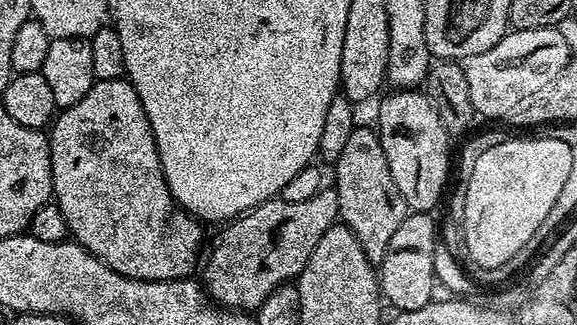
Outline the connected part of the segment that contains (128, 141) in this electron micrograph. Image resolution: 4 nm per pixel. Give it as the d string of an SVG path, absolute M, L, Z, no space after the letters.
M125 77L95 81L94 86L88 88L88 96L84 96L84 100L65 107L55 117L48 137L54 185L52 198L58 203L60 212L64 212L66 229L73 241L108 268L145 282L188 278L199 269L204 254L203 223L183 210L170 194L148 116L131 82Z

